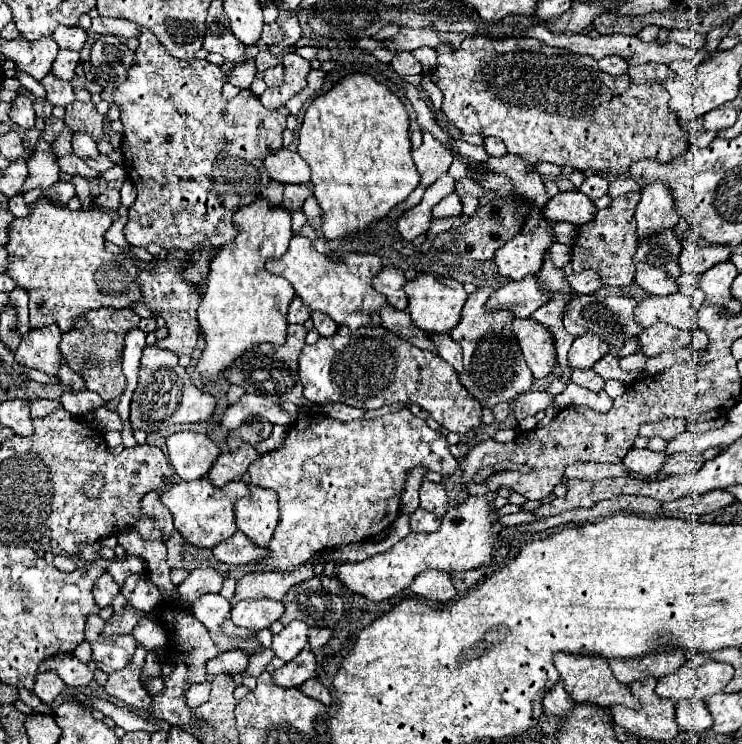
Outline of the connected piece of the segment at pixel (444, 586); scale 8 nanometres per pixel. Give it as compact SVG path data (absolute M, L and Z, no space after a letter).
M425 570L423 574L415 576L415 580L411 582L409 588L413 594L423 596L433 602L449 602L457 596L451 576L447 572L439 572L439 570Z

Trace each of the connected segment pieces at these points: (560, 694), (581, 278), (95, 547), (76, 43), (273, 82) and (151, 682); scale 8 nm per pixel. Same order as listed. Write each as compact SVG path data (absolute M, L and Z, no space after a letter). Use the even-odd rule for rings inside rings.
M557 682L555 688L543 698L543 706L547 712L551 712L553 716L559 716L559 718L565 718L567 714L571 714L575 702L569 698L569 694L565 692L563 684Z
M583 270L579 274L567 276L567 282L577 294L595 294L599 288L603 288L601 276L595 270Z
M95 542L95 544L83 544L81 550L77 552L77 556L83 558L83 560L87 560L87 562L95 562L95 560L101 560L99 550L101 550L99 542Z
M57 26L57 30L53 32L53 40L59 44L59 48L79 52L87 40L87 32L79 26Z
M277 64L277 66L273 66L273 68L267 68L267 70L261 74L261 78L265 80L267 86L279 86L279 84L283 82L283 66Z
M141 674L141 684L143 684L143 688L149 692L149 696L161 694L163 688L165 688L165 682L163 682L161 674L159 674L159 676L149 676L149 678L145 678L145 676Z

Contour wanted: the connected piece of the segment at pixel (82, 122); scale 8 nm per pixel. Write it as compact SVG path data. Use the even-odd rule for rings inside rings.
M75 100L65 108L65 124L73 132L87 132L95 140L103 136L103 116L95 110L93 102Z

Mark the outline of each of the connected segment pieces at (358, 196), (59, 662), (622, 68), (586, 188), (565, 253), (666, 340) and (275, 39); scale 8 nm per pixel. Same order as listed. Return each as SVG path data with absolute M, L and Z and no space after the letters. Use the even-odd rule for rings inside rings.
M365 74L343 78L327 94L311 102L299 130L299 154L311 168L313 194L321 208L321 234L327 242L345 240L381 222L419 186L419 172L411 158L409 116L405 106L387 86Z
M59 654L53 658L47 658L43 664L39 664L39 672L53 670L67 686L87 686L93 680L93 672L87 668L87 664L79 662L73 654Z
M605 56L599 60L599 68L611 76L623 76L627 72L627 62L619 56Z
M593 174L593 176L589 176L589 178L579 186L579 192L587 194L591 200L597 200L597 198L601 198L601 196L607 194L607 188L609 188L609 182L607 182L603 176Z
M555 242L549 248L549 256L551 256L551 262L555 264L555 268L563 268L565 264L571 262L571 248L561 244L561 242Z
M657 322L649 328L643 328L637 340L639 340L639 352L647 358L653 358L653 356L659 356L661 352L679 350L687 346L691 342L691 332Z
M265 24L263 26L263 36L261 36L261 40L265 42L265 44L279 44L281 40L283 40L283 36L285 36L285 32L277 26L277 24Z

